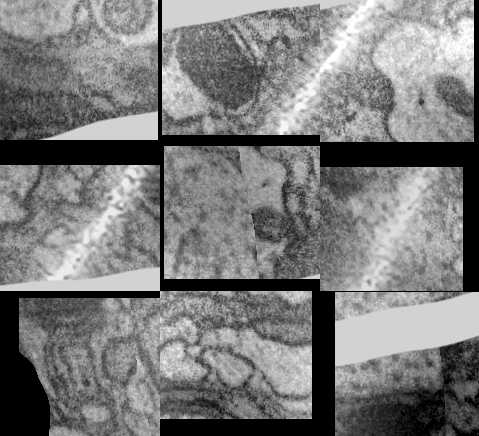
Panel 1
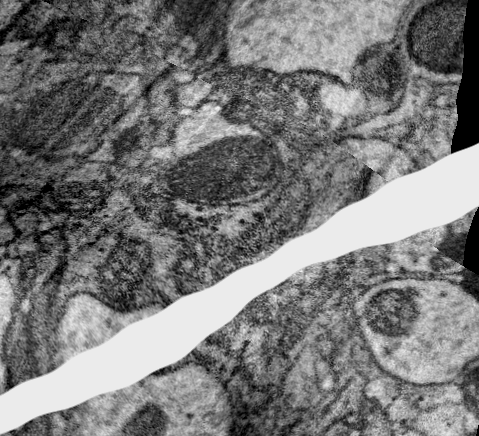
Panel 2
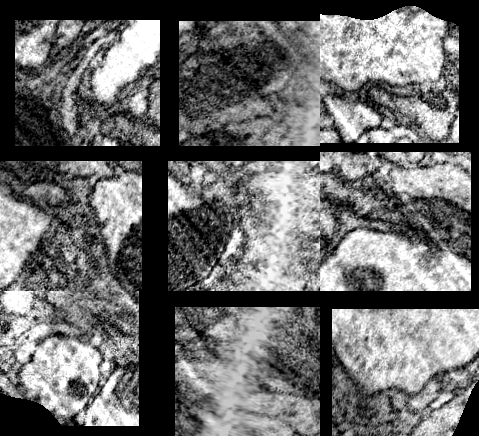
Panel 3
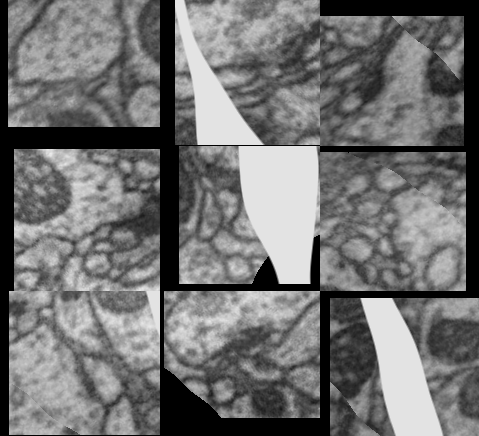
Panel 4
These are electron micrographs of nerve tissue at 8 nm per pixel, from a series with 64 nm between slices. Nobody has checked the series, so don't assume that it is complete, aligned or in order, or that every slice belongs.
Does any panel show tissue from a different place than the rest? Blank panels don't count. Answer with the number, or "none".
4

